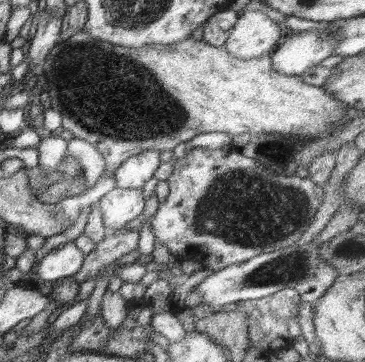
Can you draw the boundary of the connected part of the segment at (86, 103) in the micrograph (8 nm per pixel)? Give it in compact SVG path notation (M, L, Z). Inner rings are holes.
M80 30L65 41L60 39L58 43L53 46L51 52L45 56L45 60L40 66L43 68L41 81L49 87L51 109L55 109L61 113L62 128L71 132L76 139L83 139L90 145L93 145L93 147L101 153L105 161L104 172L107 171L110 175L116 175L118 167L135 155L140 155L145 151L173 151L179 144L190 141L193 137L201 135L201 133L223 133L231 136L244 133L251 133L251 136L260 135L261 133L279 133L286 137L295 136L307 137L307 139L320 139L320 137L324 137L324 135L330 135L336 127L340 127L342 124L342 121L340 121L341 117L344 112L349 109L349 107L345 106L341 101L335 100L334 96L326 93L322 87L308 85L301 80L300 76L287 76L274 71L270 53L245 60L233 56L231 52L227 51L224 45L215 47L203 40L197 40L191 37L176 44L151 44L141 48L131 48L96 40L95 38L91 38L91 34Z

